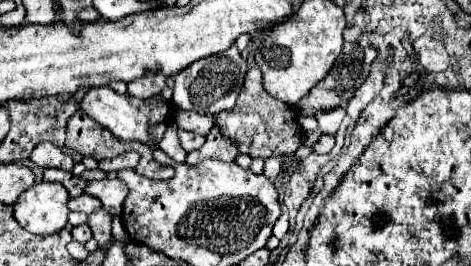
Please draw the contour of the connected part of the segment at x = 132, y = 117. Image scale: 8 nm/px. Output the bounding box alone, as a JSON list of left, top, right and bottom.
[80,87,172,147]

